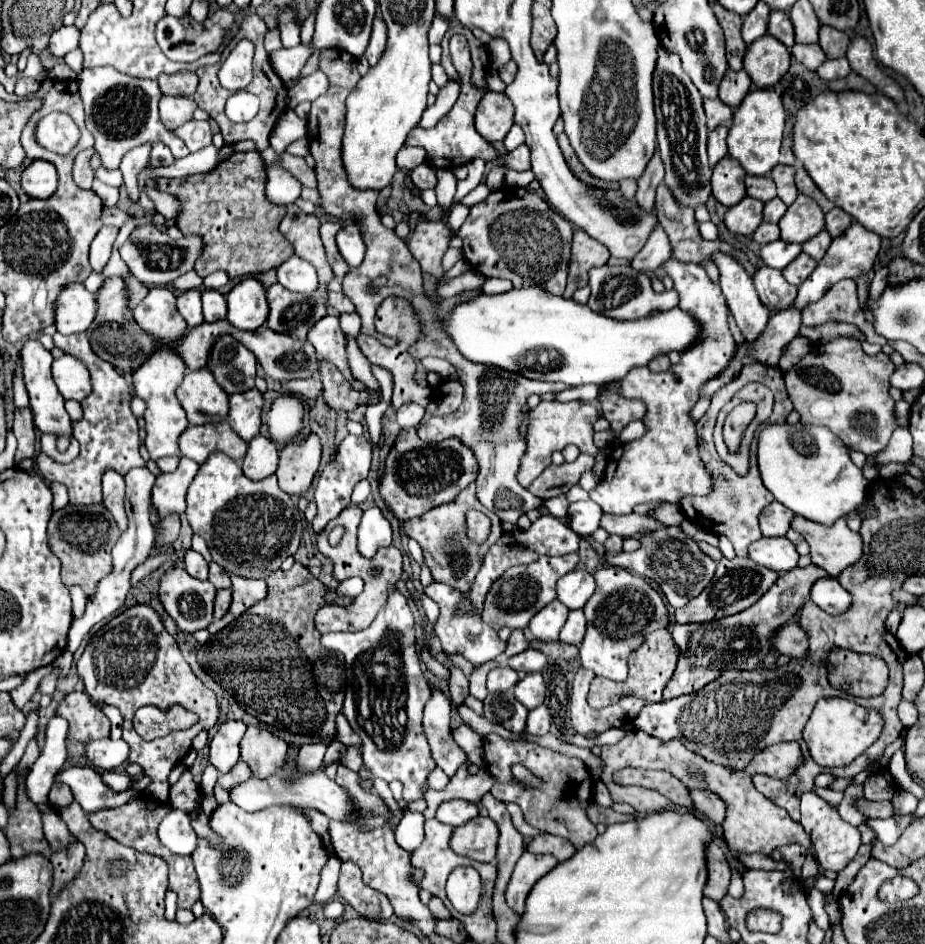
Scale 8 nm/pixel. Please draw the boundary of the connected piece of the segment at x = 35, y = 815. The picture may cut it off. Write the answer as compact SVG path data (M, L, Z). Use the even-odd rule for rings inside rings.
M25 774L19 778L17 808L13 812L9 812L9 824L7 824L5 834L11 844L13 858L21 858L21 856L27 856L33 852L39 852L39 854L51 852L51 848L43 836L41 812L25 796Z

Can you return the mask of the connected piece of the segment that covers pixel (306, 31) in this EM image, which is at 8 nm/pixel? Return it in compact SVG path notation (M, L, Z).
M311 12L311 14L303 20L301 26L301 40L303 44L309 45L312 40L315 28L315 14L317 14L317 12Z

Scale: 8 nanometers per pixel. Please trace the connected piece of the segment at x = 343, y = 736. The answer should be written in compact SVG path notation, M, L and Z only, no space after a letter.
M343 714L337 716L337 740L343 742L343 744L347 744L347 746L355 744L355 746L361 748L361 738L353 732L353 728L349 726L349 722Z

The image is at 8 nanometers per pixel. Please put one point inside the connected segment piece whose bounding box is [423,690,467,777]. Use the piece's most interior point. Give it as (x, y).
(449, 757)

